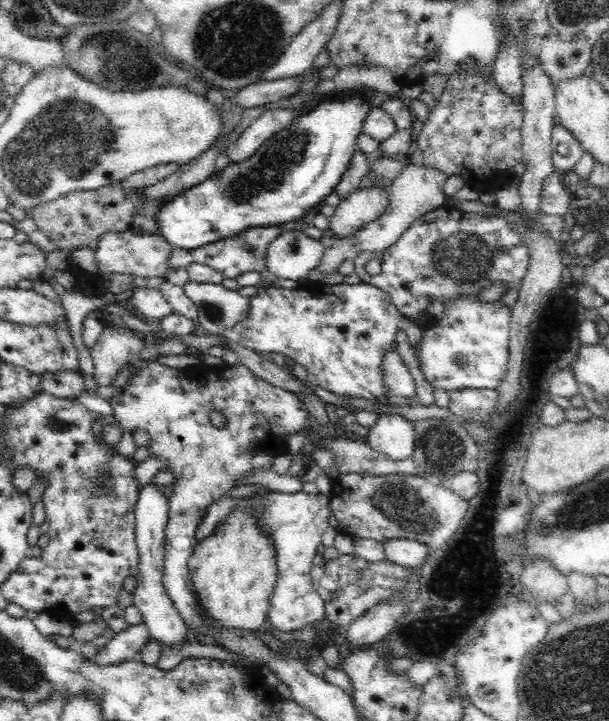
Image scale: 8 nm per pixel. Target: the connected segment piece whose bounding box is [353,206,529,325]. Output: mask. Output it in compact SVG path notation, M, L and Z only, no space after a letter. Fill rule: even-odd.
M442 206L416 218L402 236L381 254L362 251L354 255L353 261L360 283L386 292L392 305L398 309L400 319L419 325L426 318L428 306L434 302L446 305L463 297L477 296L496 284L502 284L510 290L520 289L529 270L529 250L523 243L522 236L508 227L507 218L494 214L465 213ZM379 257L382 260L382 270L374 276L368 274L366 265Z

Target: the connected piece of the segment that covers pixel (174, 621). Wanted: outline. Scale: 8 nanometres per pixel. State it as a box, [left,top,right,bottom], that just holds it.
[131,483,190,649]

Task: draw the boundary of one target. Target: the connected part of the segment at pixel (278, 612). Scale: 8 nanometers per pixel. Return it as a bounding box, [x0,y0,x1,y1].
[195,492,329,644]

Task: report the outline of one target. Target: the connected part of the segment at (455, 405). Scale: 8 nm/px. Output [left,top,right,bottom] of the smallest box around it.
[448,389,498,420]

